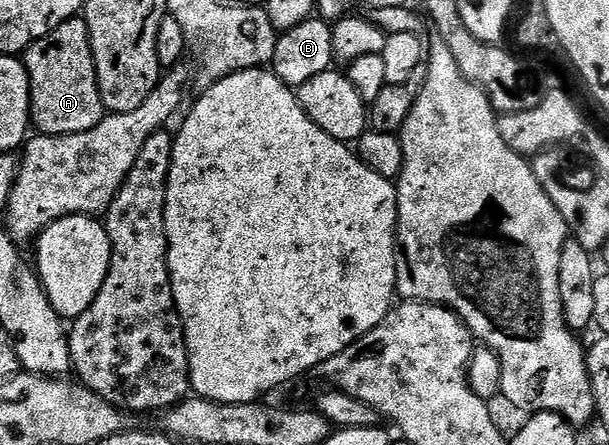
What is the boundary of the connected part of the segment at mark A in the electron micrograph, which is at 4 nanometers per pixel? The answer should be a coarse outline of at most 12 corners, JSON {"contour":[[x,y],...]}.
{"contour":[[81,16],[24,54],[30,120],[47,137],[104,110]]}

